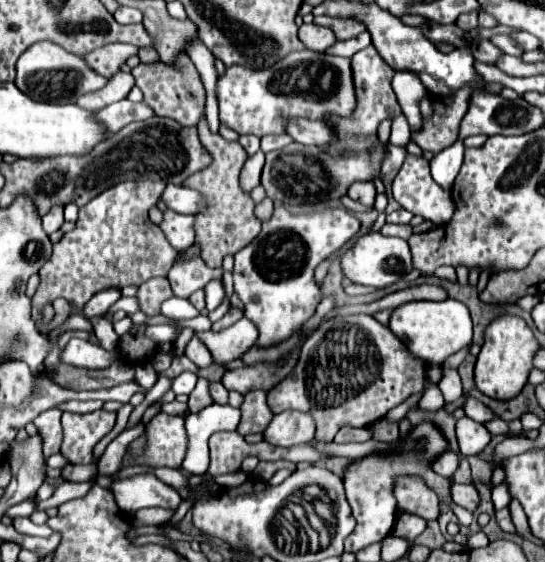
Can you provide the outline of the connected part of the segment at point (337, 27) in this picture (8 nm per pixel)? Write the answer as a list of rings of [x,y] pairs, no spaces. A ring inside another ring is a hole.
[[[315,17],[315,25],[329,27],[339,41],[351,39],[365,31],[365,27],[361,23],[357,23],[353,19],[341,19],[341,17]]]

